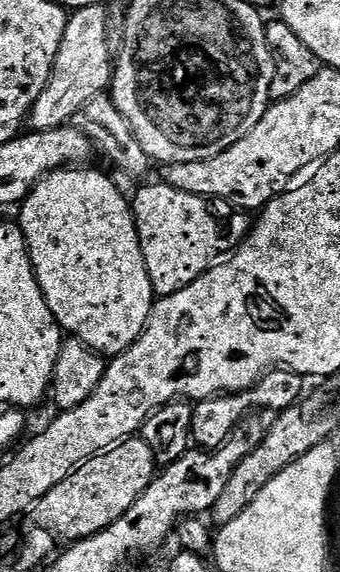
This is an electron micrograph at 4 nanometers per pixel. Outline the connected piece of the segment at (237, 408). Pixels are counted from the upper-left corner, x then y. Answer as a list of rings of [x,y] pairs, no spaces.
[[[274,369],[261,382],[246,391],[235,391],[224,395],[215,395],[211,399],[200,400],[193,408],[192,442],[198,448],[212,453],[216,447],[221,447],[233,435],[233,430],[248,417],[252,411],[273,411],[280,413],[296,403],[300,403],[306,394],[306,376],[288,369]]]

